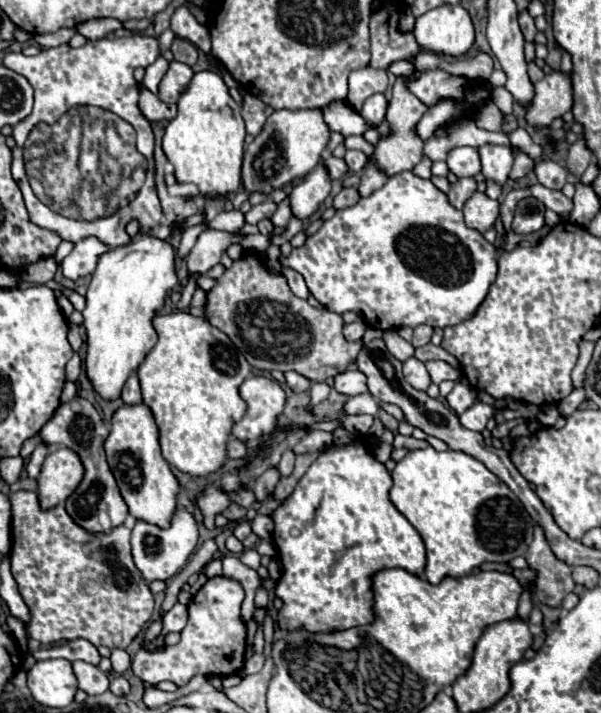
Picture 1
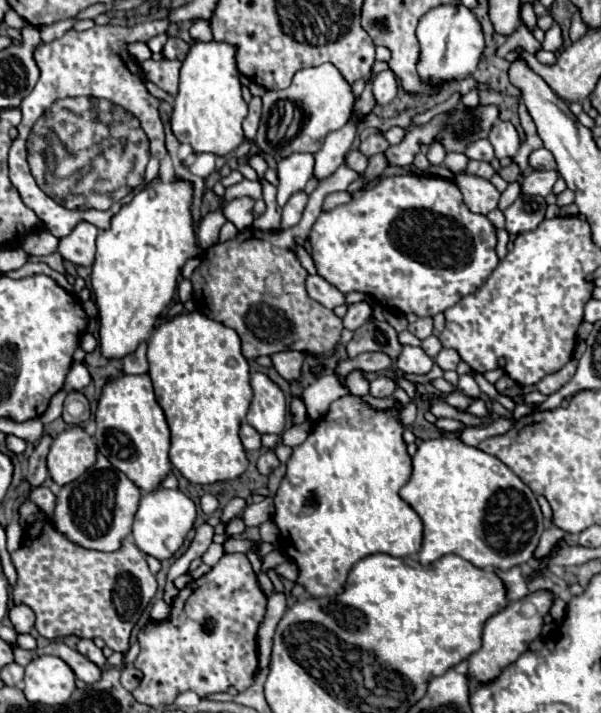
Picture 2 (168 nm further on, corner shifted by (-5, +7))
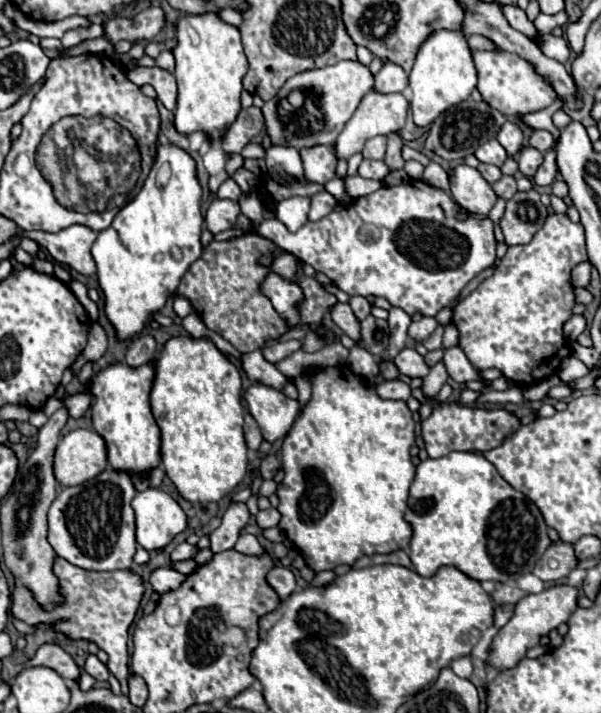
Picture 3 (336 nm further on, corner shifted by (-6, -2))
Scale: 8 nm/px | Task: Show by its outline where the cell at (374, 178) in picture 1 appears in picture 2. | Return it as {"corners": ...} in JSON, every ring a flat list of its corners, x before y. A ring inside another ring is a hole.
{"corners":[[479,104,471,110,467,110,465,106,457,106,453,110,447,110,447,112,441,112,437,116,433,116,427,124,421,124,421,126,415,126,411,128,403,142,397,144,397,146,389,146,389,150,385,152,387,154,387,160,391,166,409,166,415,158,415,154,419,152,419,146,421,144,435,144,439,140,439,144,447,150,447,152,465,152,467,144,475,142,475,140,481,140,481,138,487,138,489,130,493,128,495,120,499,118,499,106,495,104]]}

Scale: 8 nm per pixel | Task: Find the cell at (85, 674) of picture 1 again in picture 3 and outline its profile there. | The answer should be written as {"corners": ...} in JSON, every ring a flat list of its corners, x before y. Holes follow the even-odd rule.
{"corners":[[42,645,36,655,26,663,28,667,34,667,34,665,44,665,44,667,50,667,54,669,56,673,60,673,64,679,72,679,72,681,78,681,80,679,80,667,76,665,76,661,58,645]]}

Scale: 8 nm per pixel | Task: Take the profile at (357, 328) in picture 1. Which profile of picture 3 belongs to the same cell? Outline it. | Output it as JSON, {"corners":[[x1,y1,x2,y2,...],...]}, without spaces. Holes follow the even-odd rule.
{"corners":[[352,297,350,299,350,307,352,307,352,311,354,311,358,321,366,319,370,315,370,309,372,309,372,305,364,297]]}

